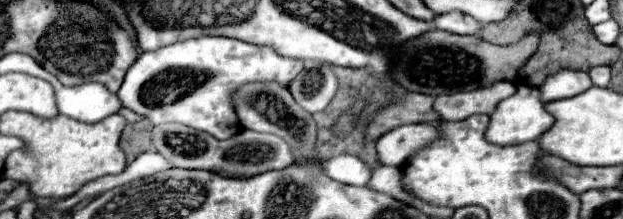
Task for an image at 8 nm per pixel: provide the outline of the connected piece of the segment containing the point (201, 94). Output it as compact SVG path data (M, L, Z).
M203 36L163 46L155 52L143 52L127 70L117 96L123 106L143 114L153 124L179 122L195 130L209 132L225 140L239 132L239 122L231 106L231 90L247 82L281 82L289 86L303 70L303 60L283 58L271 48L253 46L225 36Z

